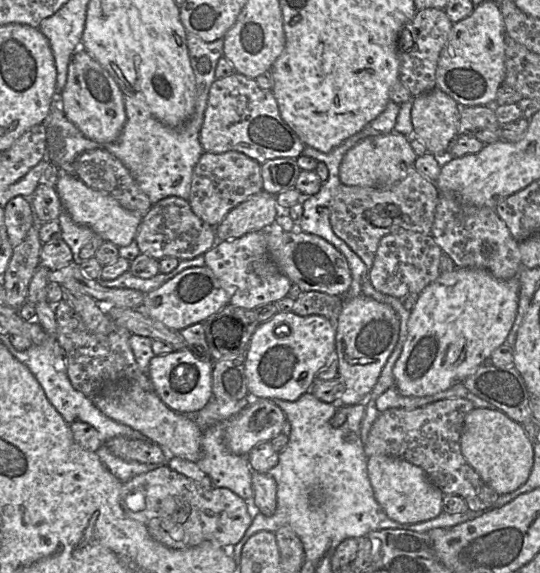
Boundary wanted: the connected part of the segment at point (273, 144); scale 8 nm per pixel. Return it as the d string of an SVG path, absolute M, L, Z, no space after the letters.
M237 72L216 79L211 85L199 141L204 152L236 151L259 164L276 158L298 158L305 144L281 118L271 90L263 90L255 79Z

